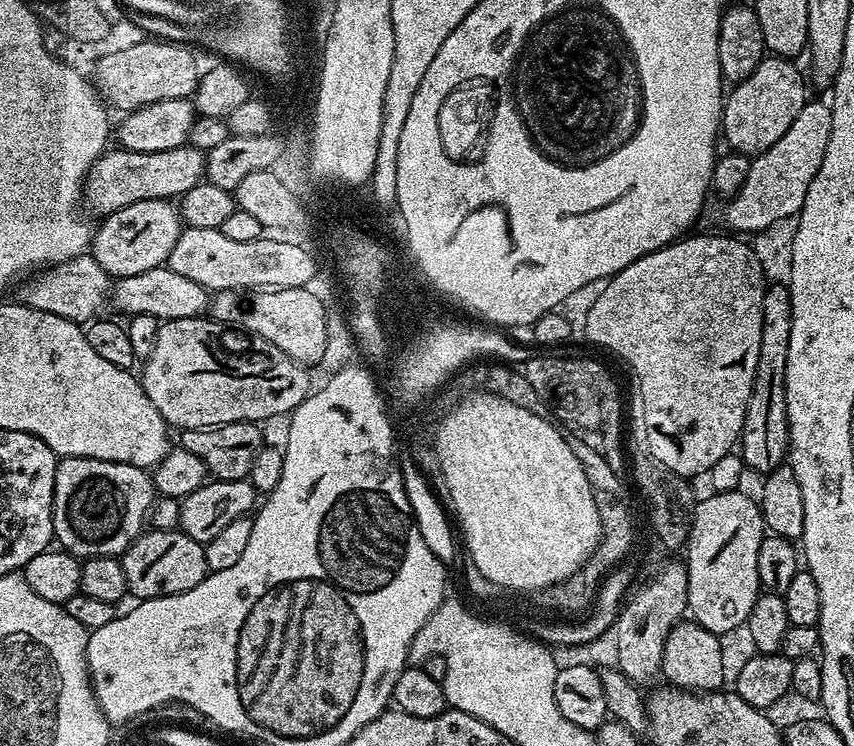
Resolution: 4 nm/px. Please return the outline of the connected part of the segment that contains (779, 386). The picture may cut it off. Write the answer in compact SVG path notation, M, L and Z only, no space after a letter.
M769 283L762 298L762 346L758 346L758 366L752 383L750 402L746 406L744 428L740 431L738 452L745 465L759 474L767 474L785 463L788 455L788 415L786 414L786 353L790 351L790 326L792 325L792 303L787 283Z

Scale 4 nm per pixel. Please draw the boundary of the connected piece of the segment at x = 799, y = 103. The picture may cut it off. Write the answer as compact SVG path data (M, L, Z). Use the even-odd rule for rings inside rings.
M765 55L750 78L739 81L729 96L727 93L722 104L722 136L728 139L731 151L755 158L790 130L810 96L804 89L803 74L792 64L795 63L783 56Z

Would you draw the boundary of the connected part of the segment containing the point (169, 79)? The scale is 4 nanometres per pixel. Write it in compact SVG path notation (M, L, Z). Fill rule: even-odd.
M145 38L128 50L105 51L105 56L96 64L94 84L99 95L113 109L121 108L121 113L124 114L142 106L150 106L154 102L166 102L170 98L189 99L196 91L202 68L196 65L191 50L184 47L188 46L180 42Z

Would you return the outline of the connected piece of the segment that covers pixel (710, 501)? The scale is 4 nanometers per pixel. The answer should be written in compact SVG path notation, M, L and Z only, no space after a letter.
M737 490L733 492L715 492L706 497L704 501L695 505L692 513L692 528L688 531L688 542L686 545L686 563L688 565L688 612L691 619L695 623L700 624L706 630L715 632L717 634L725 634L724 632L732 632L735 628L743 629L748 623L748 615L750 610L754 610L754 602L762 594L760 587L760 579L758 578L758 546L762 546L766 529L764 526L764 515L760 513L759 503L755 499L752 500L744 493L744 490Z

